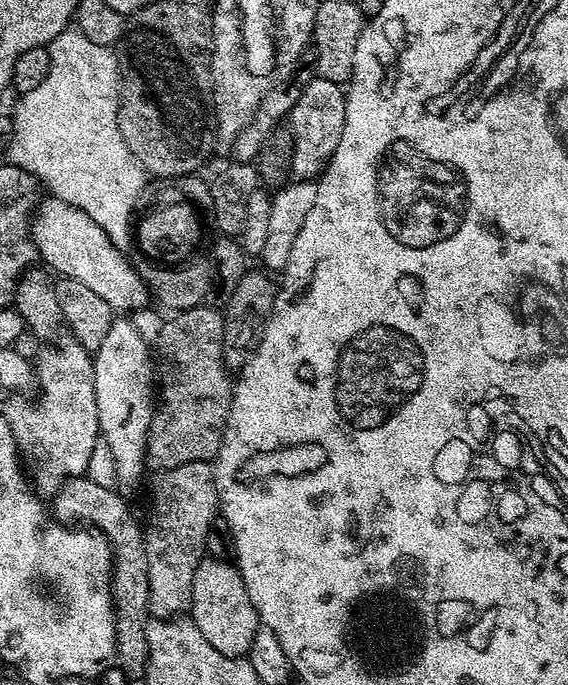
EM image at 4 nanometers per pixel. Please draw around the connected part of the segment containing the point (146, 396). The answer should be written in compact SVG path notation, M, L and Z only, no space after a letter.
M116 318L113 319L102 346L98 346L92 365L96 371L94 394L98 398L98 426L102 444L109 448L114 458L117 485L121 489L132 488L146 473L146 442L154 411L154 356L149 344L132 325L131 319Z

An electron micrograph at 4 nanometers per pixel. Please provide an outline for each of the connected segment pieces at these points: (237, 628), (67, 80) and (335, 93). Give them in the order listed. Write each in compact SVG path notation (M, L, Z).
M211 558L200 561L198 570L194 570L190 619L198 626L202 638L206 638L218 654L247 657L261 622L250 602L250 594L246 594L246 586L235 563Z
M75 27L65 28L58 38L46 46L50 54L50 71L38 85L38 90L30 90L19 97L16 112L11 113L12 140L6 149L7 163L17 164L31 176L41 181L53 197L78 210L82 210L112 240L117 248L124 250L130 244L130 229L134 224L132 211L140 200L140 191L146 188L144 167L130 154L118 130L118 106L120 105L120 62L112 48L98 46L90 42L86 34Z
M313 78L302 90L302 98L294 102L294 110L286 117L292 133L292 171L296 180L315 181L328 167L338 141L342 138L342 126L346 126L346 92L343 87L329 80Z

